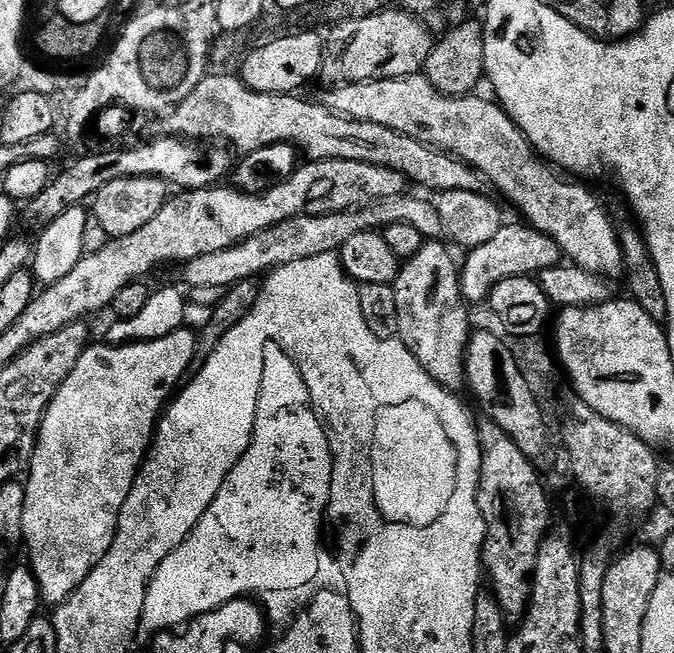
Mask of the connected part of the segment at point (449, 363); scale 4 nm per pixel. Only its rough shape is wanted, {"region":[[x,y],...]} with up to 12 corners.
{"region":[[425,242],[396,283],[398,339],[436,383],[466,384],[474,325],[458,260]]}

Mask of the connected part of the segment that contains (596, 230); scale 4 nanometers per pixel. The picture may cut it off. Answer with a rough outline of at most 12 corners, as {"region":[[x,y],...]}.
{"region":[[423,74],[327,89],[322,103],[466,161],[609,282],[617,225],[495,99]]}

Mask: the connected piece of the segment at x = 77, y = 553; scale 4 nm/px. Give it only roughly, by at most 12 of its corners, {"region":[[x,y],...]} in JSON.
{"region":[[198,336],[93,343],[50,402],[20,536],[59,606],[116,540]]}

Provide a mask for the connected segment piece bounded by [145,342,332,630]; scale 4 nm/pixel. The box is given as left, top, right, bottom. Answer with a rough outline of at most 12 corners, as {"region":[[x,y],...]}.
{"region":[[264,351],[252,444],[148,596],[151,630],[310,583],[332,448]]}

